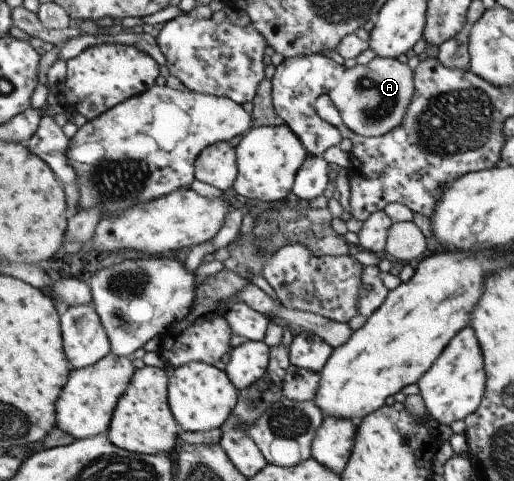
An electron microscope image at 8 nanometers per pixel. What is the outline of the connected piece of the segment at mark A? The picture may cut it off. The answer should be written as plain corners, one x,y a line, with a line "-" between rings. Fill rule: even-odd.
374,57
368,64
347,68
327,94
343,125
363,137
379,137
401,124
413,97
413,72
396,59

